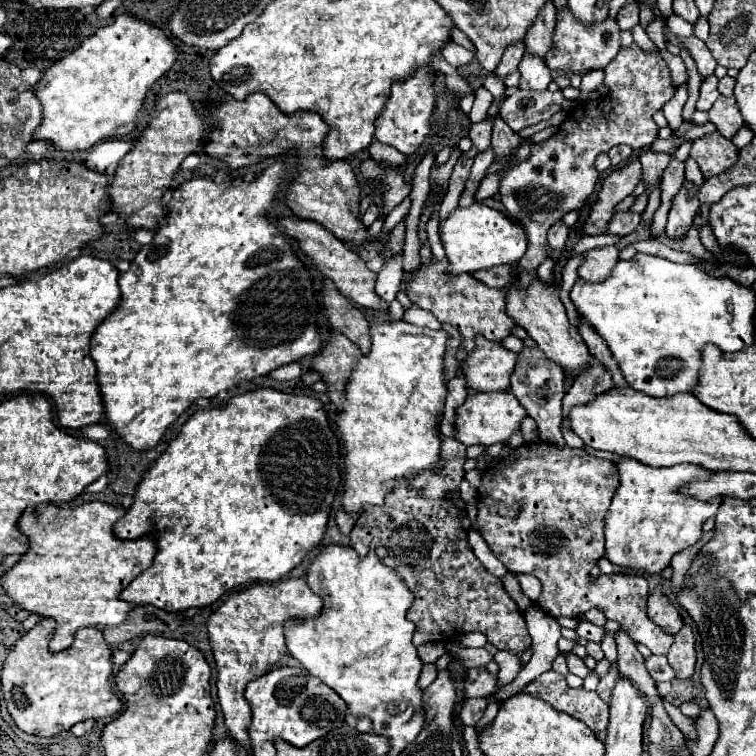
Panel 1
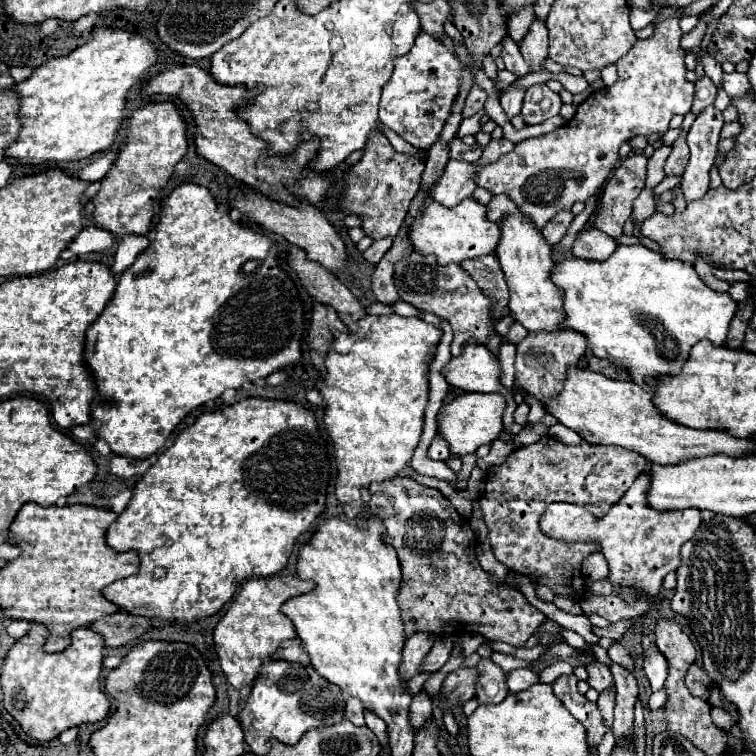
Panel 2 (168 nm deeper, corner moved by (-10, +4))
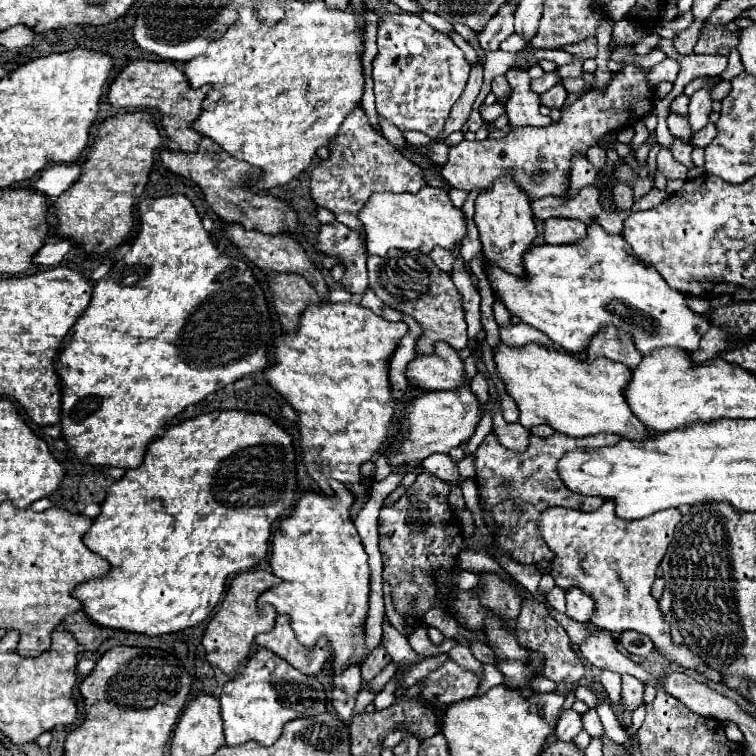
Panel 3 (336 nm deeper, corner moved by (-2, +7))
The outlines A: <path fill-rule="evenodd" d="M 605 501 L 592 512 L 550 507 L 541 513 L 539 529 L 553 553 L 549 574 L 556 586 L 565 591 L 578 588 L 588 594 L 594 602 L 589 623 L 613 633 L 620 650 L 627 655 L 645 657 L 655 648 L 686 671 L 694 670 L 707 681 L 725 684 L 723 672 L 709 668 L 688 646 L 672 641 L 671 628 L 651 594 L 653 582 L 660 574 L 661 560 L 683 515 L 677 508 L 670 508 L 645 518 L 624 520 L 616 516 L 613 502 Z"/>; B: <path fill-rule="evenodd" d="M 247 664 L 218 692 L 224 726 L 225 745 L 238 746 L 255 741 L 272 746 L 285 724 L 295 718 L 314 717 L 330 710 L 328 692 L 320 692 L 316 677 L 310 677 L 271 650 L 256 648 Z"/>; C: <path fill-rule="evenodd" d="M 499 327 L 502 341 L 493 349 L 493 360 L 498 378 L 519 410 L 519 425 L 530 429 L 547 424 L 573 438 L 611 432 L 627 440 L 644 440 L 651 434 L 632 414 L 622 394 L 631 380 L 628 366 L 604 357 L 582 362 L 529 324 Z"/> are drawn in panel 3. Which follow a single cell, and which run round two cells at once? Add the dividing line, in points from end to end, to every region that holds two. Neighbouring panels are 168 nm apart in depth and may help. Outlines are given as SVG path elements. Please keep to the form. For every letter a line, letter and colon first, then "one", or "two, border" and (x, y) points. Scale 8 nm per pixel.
A: two, border (615, 637), (622, 630), (633, 629), (643, 633), (653, 643), (654, 647)
B: one
C: two, border (501, 342), (507, 345), (518, 346), (537, 342), (562, 351)

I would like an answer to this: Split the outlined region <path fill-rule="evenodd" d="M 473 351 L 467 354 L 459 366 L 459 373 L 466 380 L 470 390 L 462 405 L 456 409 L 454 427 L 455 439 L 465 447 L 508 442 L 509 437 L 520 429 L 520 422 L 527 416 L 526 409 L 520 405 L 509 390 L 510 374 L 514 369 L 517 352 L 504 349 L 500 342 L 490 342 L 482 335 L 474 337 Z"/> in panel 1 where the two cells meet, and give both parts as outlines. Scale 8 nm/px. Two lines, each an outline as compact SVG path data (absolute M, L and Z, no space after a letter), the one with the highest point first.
M482 335L474 337L473 351L459 366L470 392L507 391L517 352L504 349L500 342L490 342Z
M510 390L497 392L471 392L462 405L456 409L454 427L455 439L465 447L508 442L509 437L520 429L520 422L527 416L526 409L520 405Z

